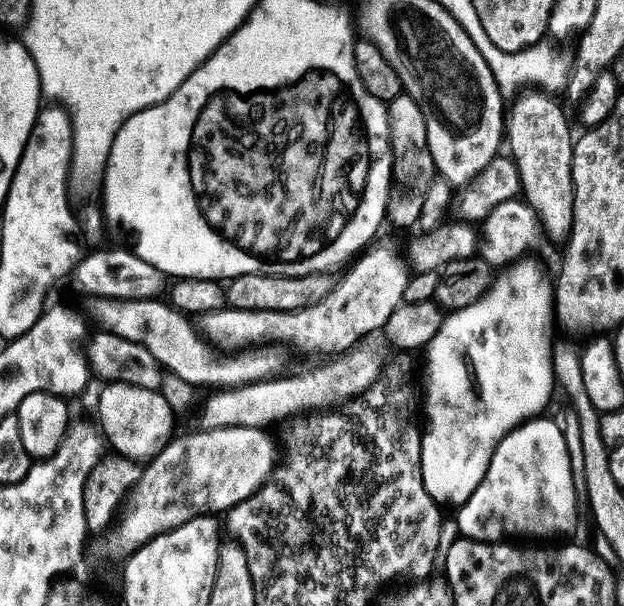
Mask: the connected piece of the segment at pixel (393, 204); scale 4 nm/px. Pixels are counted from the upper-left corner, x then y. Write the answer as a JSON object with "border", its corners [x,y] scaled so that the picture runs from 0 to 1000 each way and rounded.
{"border":[[[647,153],[622,165],[623,231],[630,248],[630,289],[623,304],[617,351],[622,366],[636,375],[662,375],[671,365],[684,312],[697,289],[694,261],[684,239],[684,200],[678,180],[665,165]]]}

